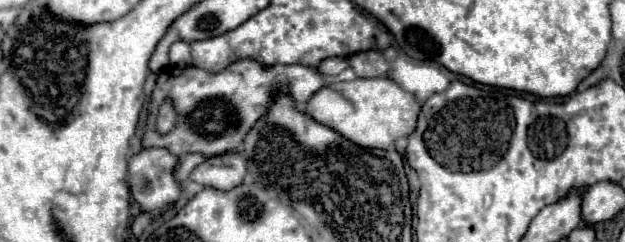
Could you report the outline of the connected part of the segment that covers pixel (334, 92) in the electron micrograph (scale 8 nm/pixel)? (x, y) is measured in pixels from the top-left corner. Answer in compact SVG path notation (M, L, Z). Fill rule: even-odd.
M356 78L352 82L340 82L330 88L320 88L304 106L304 112L316 122L332 128L350 142L362 148L392 148L400 136L410 136L416 128L420 106L412 94L404 92L390 78ZM362 104L364 110L356 108Z

